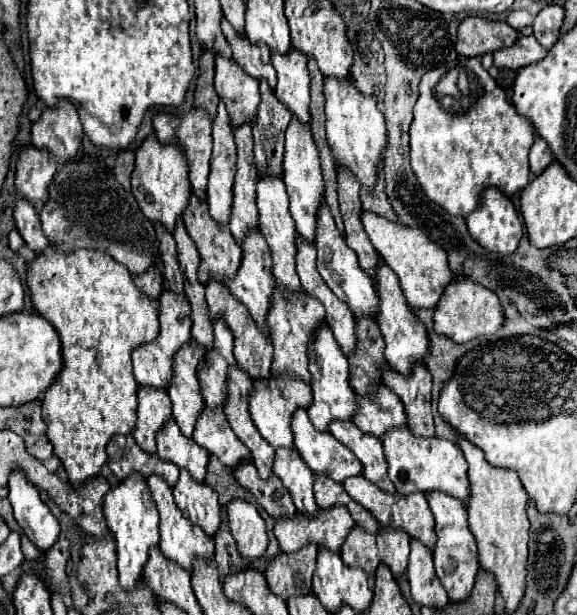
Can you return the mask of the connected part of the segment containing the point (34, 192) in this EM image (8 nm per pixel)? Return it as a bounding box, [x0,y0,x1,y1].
[16,146,56,206]

